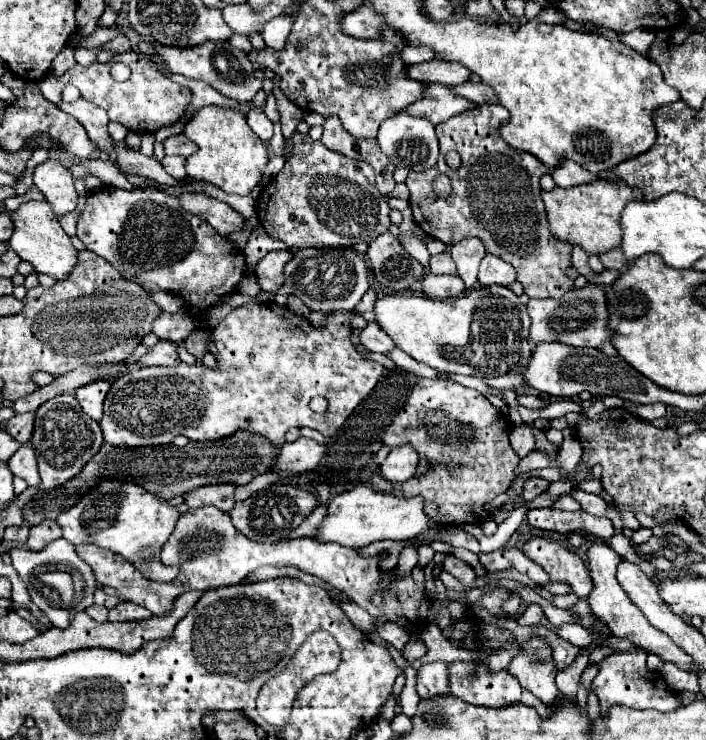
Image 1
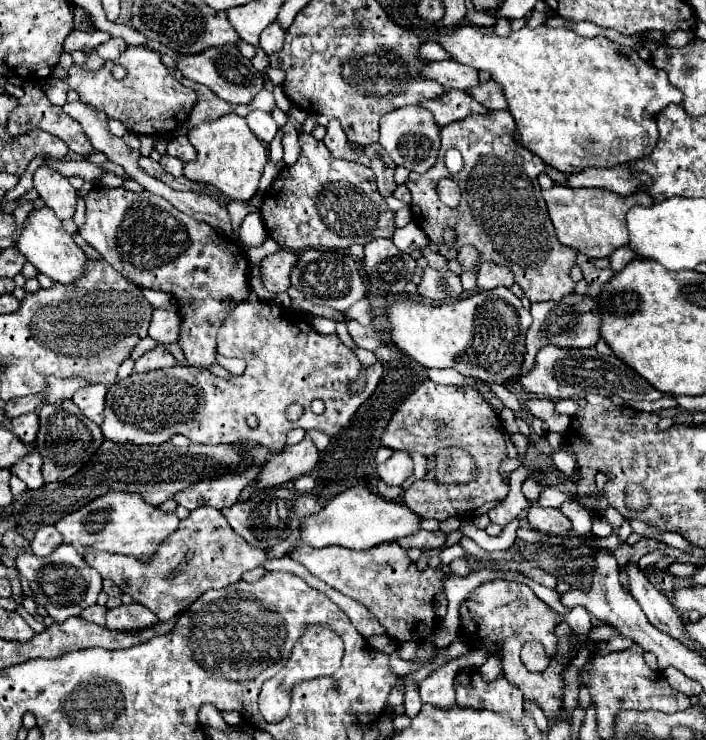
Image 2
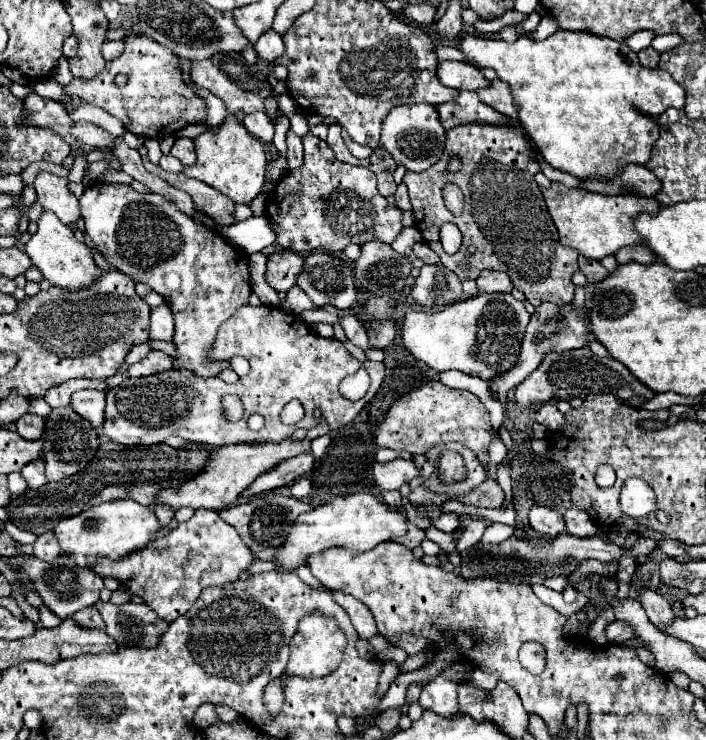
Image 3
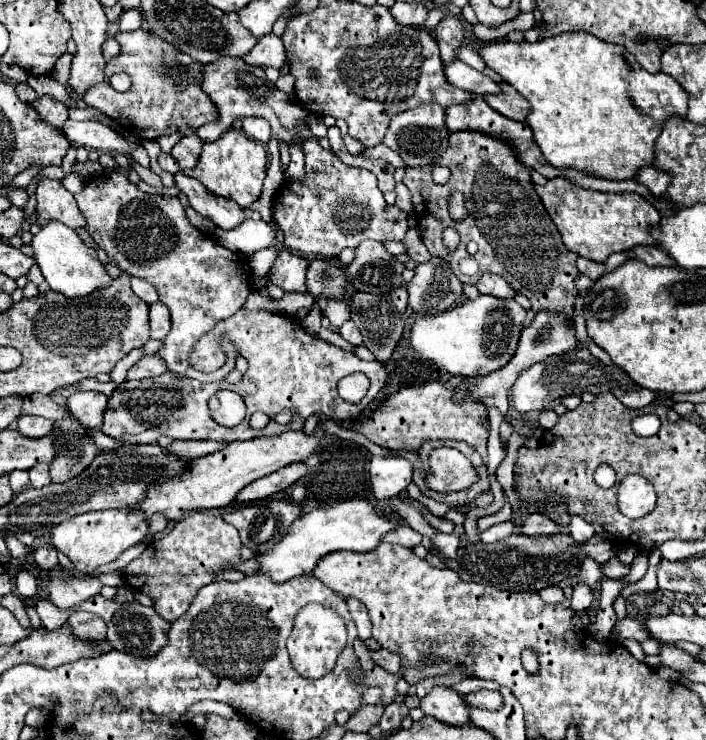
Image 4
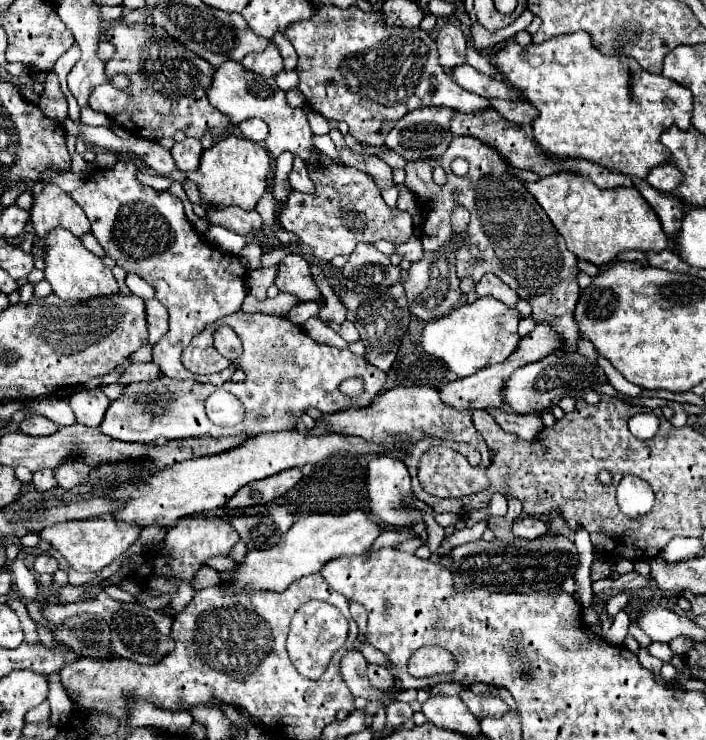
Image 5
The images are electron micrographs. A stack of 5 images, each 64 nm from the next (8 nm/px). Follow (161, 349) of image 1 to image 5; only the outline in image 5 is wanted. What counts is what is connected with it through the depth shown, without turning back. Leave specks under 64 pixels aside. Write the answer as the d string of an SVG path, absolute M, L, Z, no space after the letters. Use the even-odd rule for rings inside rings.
M134 362L120 376L120 384L150 382L150 380L154 380L158 376L160 376L160 366L156 366L156 362Z

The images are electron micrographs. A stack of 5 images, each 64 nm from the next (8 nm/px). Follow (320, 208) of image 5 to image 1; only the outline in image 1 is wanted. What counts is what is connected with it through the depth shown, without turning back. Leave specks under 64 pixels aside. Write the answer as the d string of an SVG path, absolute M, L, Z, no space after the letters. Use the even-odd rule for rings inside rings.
M300 132L292 134L292 142L284 140L284 146L292 146L292 158L286 160L282 174L262 188L256 208L260 224L272 238L286 242L288 248L348 248L388 232L390 206L376 190L368 162L344 158Z

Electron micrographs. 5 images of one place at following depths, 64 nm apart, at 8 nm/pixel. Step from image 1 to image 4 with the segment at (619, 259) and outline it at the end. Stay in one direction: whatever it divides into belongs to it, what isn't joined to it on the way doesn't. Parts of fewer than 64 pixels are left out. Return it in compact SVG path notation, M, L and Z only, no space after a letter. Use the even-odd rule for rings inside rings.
M634 246L634 248L624 250L624 252L632 254L632 258L638 258L648 266L674 266L672 260L668 258L668 254L662 254L654 246Z

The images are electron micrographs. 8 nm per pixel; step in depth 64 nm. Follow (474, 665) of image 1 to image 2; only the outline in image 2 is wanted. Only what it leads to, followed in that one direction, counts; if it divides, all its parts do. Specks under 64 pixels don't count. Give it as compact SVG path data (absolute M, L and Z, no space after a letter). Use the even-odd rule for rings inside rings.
M460 670L454 682L456 704L468 708L484 708L520 720L524 712L524 698L518 686L512 686L504 676L488 682L478 670Z

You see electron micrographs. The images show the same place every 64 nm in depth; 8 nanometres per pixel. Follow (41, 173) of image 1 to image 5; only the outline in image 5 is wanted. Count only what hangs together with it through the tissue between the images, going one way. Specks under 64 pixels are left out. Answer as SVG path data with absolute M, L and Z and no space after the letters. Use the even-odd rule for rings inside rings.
M50 182L44 184L42 192L36 196L34 206L30 210L30 220L34 224L36 236L40 238L56 226L70 230L78 238L90 232L90 222L82 214L80 206L72 200L72 196Z

